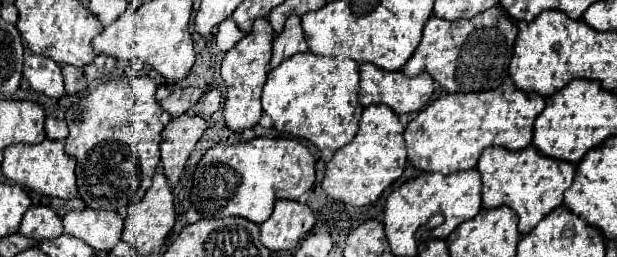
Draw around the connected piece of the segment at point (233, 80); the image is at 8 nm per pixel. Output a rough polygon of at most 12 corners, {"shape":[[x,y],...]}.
{"shape":[[253,22],[223,58],[225,124],[259,124],[273,30]]}

